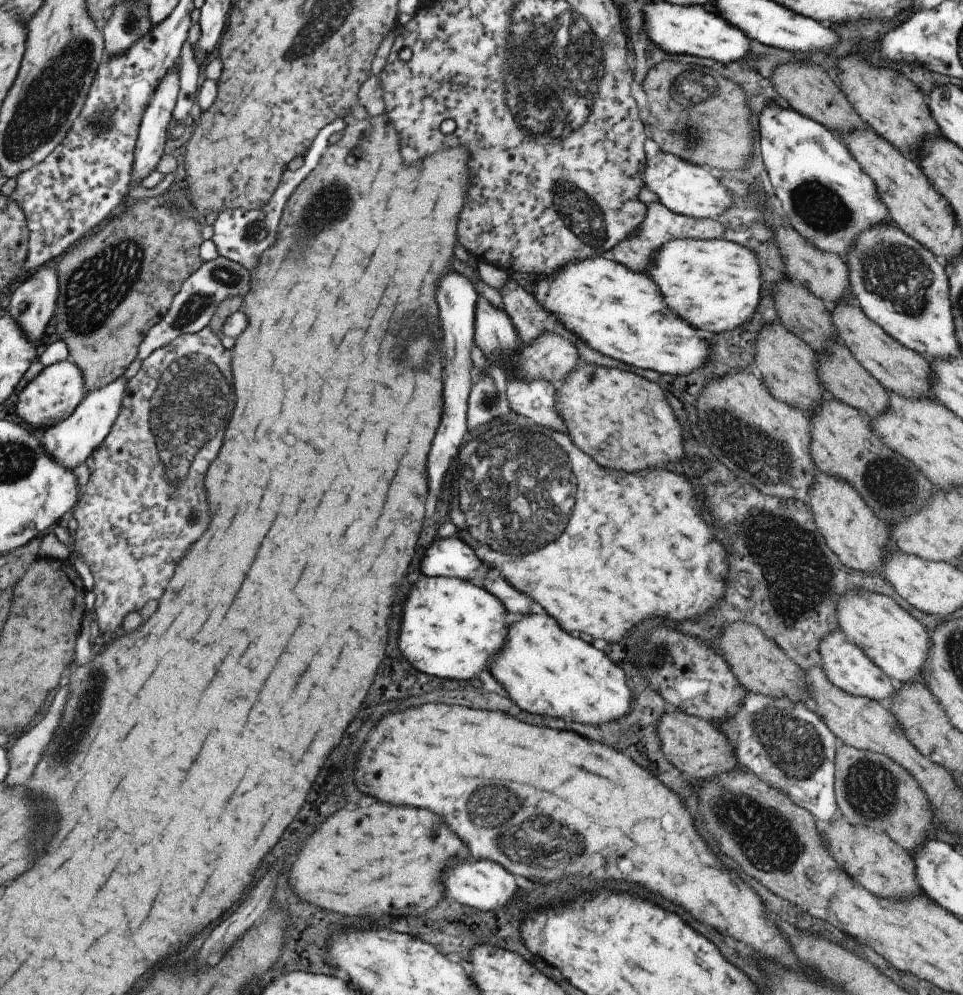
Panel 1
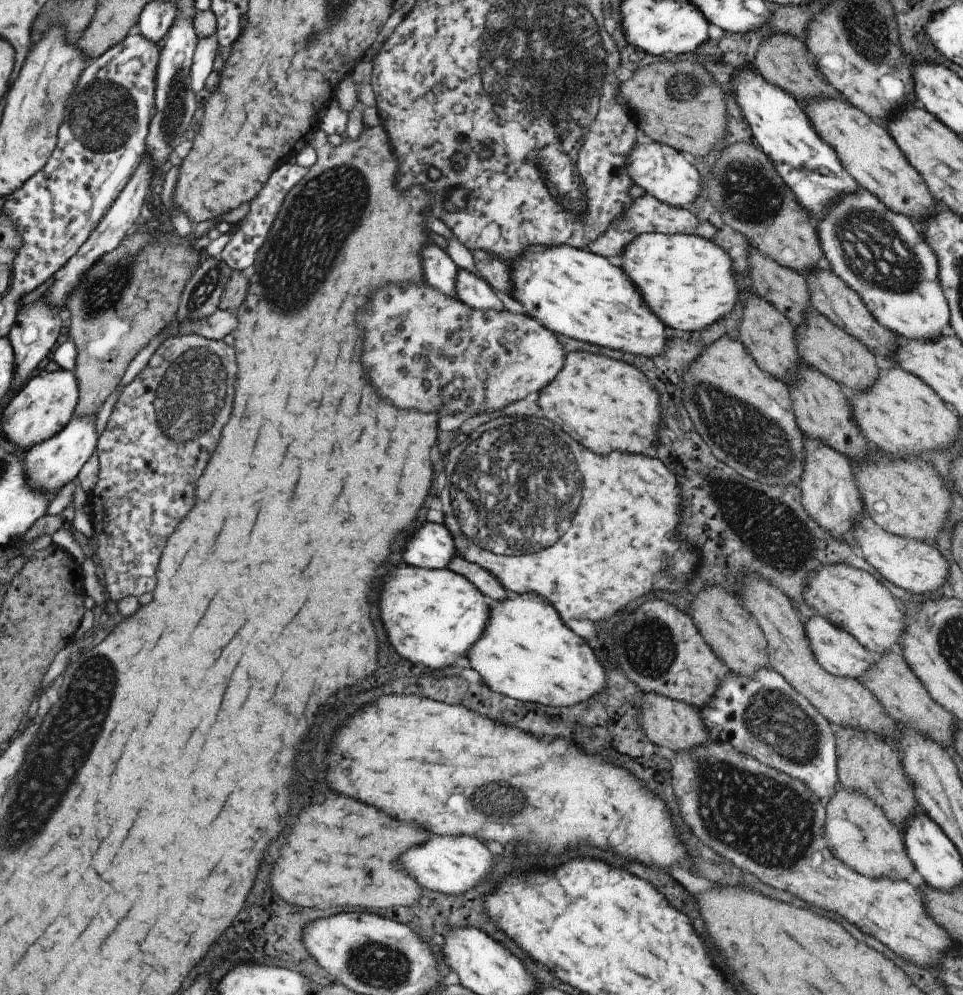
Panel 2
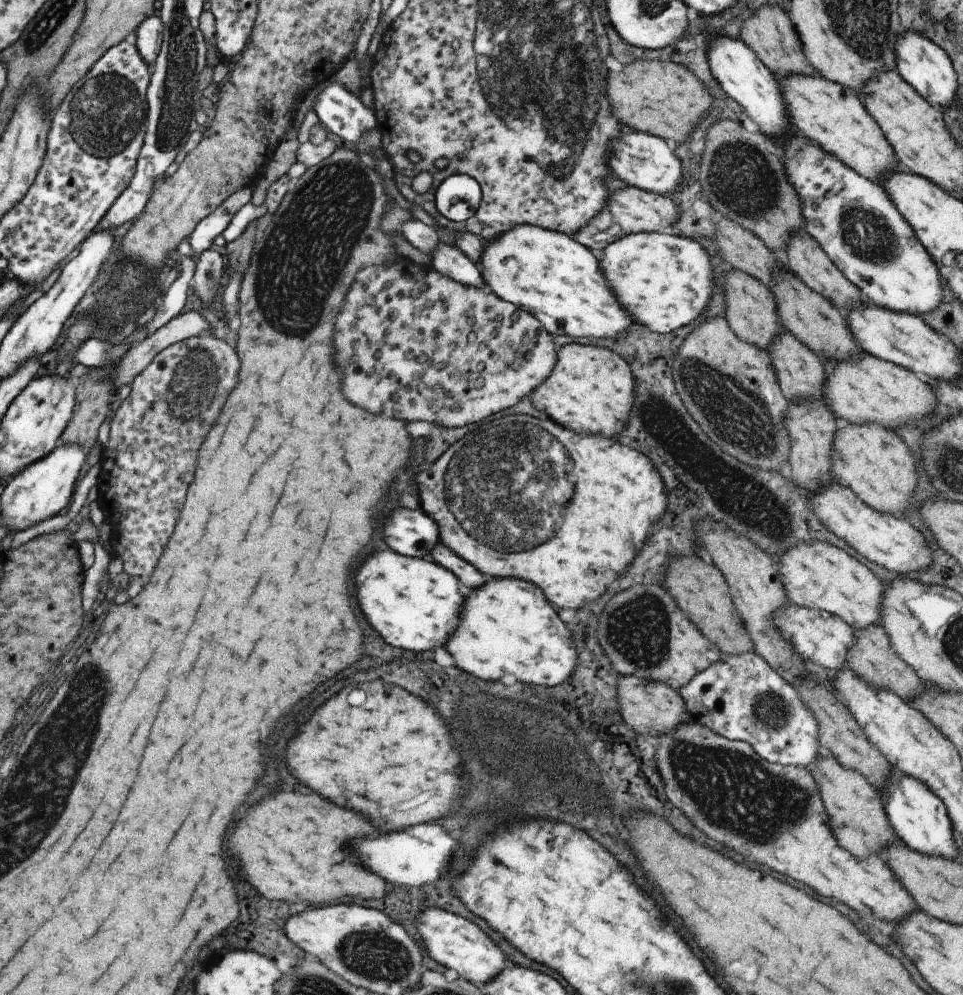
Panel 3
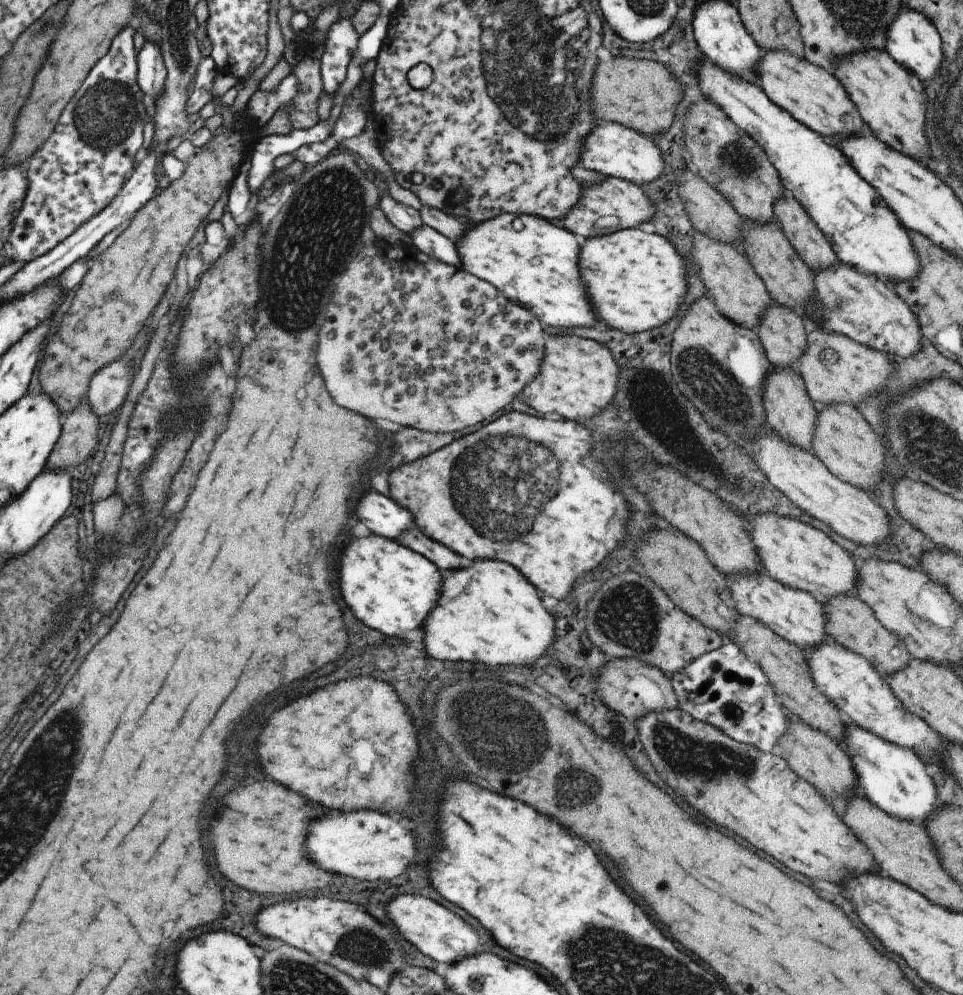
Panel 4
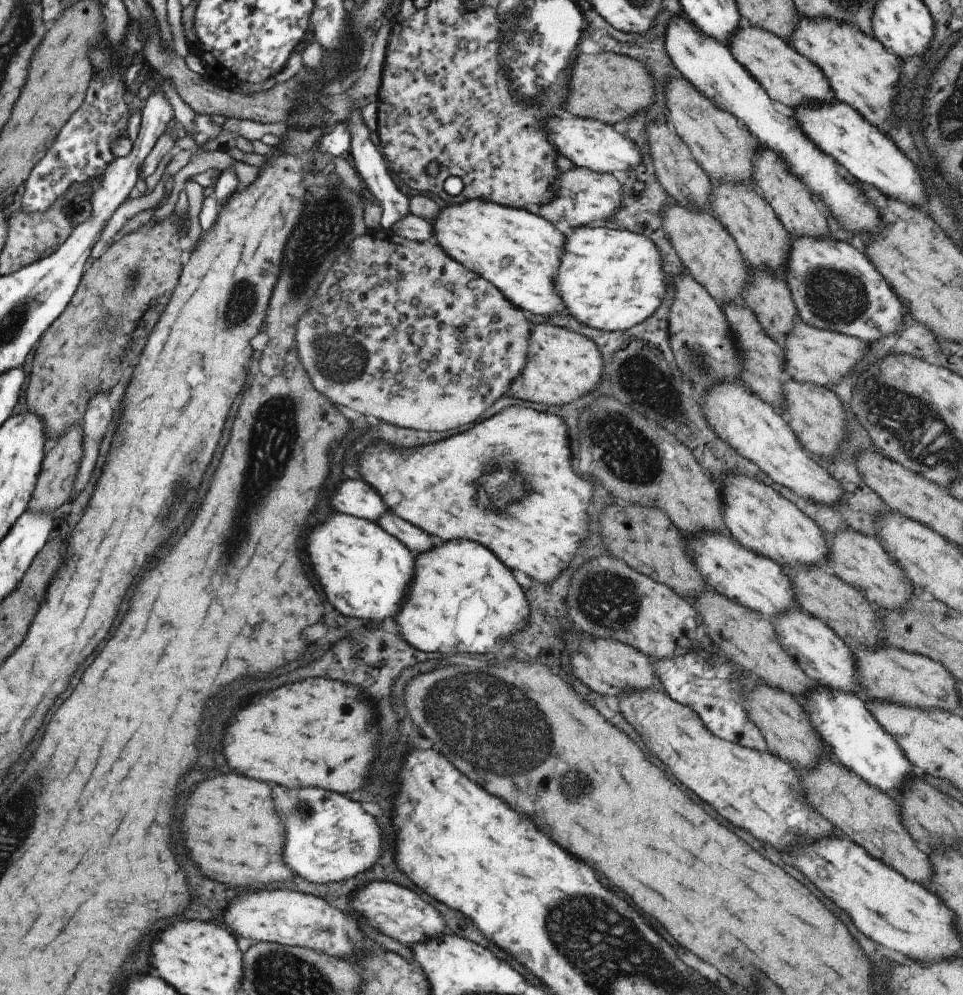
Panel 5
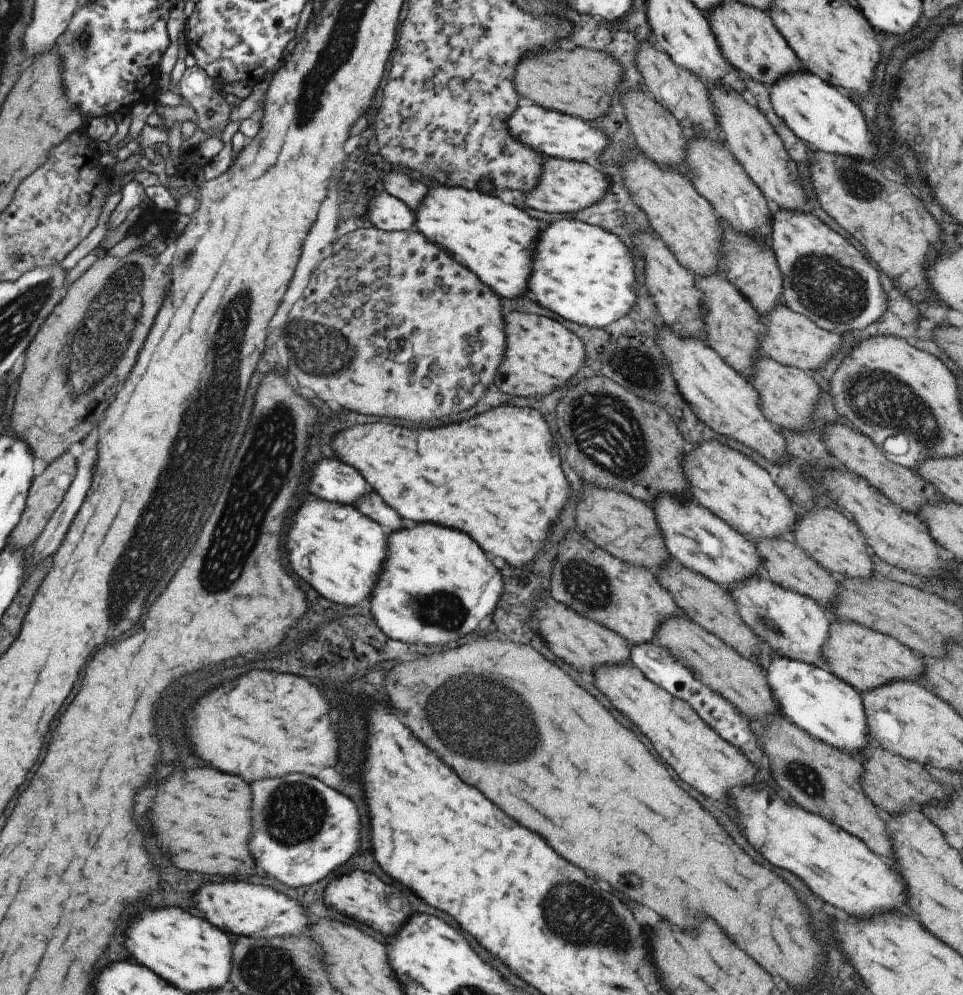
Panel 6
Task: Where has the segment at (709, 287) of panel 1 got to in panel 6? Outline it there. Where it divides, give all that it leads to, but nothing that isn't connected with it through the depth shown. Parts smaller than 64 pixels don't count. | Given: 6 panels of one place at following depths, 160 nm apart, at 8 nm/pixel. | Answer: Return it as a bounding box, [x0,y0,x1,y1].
[526,219,641,328]

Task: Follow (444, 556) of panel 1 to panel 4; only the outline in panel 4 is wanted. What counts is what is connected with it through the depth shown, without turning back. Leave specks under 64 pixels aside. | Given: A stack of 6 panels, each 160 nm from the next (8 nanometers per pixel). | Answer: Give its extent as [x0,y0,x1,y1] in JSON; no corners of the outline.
[355,492,411,540]

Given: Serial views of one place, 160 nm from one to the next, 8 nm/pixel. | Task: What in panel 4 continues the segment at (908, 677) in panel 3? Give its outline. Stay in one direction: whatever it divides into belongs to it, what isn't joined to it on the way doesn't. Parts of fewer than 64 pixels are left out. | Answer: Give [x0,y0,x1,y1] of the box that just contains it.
[820,592,911,676]

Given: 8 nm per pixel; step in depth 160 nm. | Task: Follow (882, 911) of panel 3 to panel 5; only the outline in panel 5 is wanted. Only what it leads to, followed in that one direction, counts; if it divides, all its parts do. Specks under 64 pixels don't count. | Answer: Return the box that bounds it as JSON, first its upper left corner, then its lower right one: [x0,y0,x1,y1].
[617,689,832,850]

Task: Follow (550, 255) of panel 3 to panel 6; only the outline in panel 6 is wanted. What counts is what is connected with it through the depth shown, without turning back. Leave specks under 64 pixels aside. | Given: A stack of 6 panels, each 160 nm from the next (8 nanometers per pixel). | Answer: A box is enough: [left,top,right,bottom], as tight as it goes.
[413,183,543,298]

